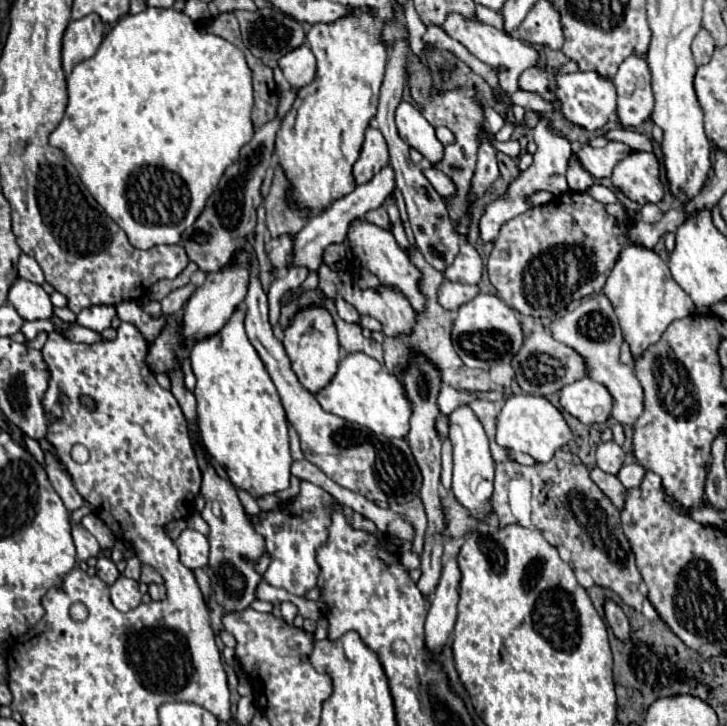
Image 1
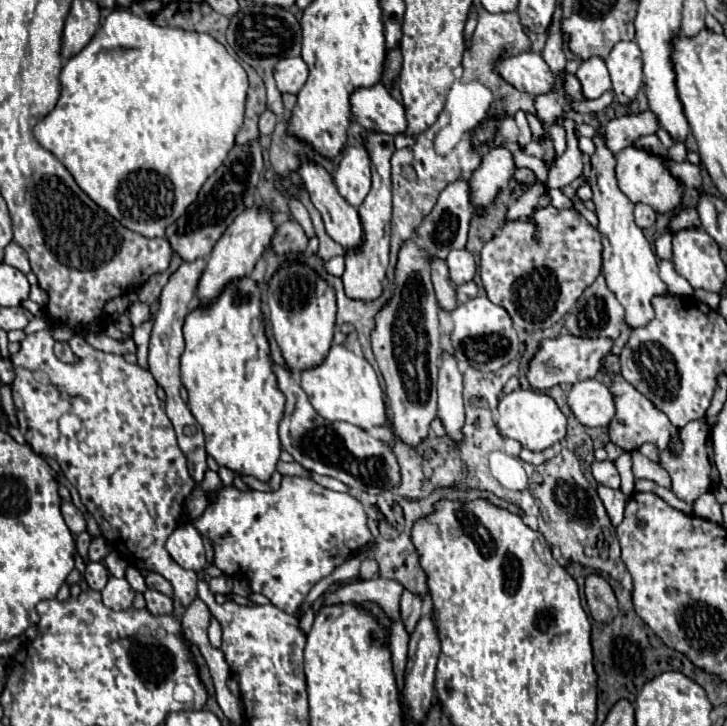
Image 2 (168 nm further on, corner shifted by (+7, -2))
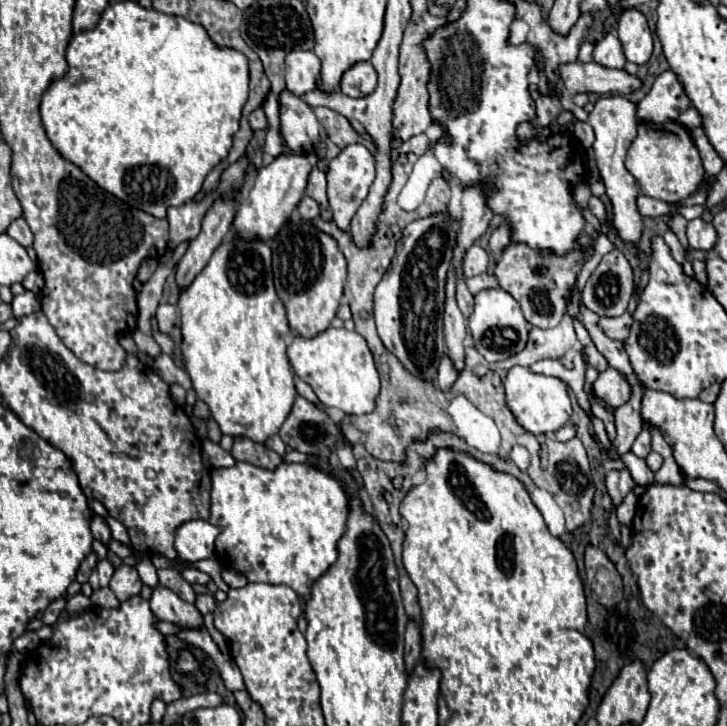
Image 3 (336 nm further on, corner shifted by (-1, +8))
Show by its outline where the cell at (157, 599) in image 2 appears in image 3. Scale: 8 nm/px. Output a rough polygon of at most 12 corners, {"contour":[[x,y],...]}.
{"contour":[[154,587],[150,607],[162,621],[200,627],[192,603]]}

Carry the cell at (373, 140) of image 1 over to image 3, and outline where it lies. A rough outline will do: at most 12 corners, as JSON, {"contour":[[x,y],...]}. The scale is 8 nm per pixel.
{"contour":[[360,143],[328,163],[334,223],[348,231],[374,177]]}

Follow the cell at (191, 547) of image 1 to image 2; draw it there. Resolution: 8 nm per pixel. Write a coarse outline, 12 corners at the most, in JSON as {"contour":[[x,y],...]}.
{"contour":[[190,523],[166,541],[170,557],[184,569],[202,571],[206,549]]}

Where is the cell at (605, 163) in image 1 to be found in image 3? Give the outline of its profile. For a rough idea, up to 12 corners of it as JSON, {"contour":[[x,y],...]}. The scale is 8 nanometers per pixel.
{"contour":[[672,71],[656,77],[636,103],[636,119],[676,121],[688,107],[684,87]]}

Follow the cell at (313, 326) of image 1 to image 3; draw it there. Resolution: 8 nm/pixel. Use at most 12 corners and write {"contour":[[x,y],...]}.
{"contour":[[306,221],[272,247],[274,287],[298,337],[324,333],[348,277]]}

